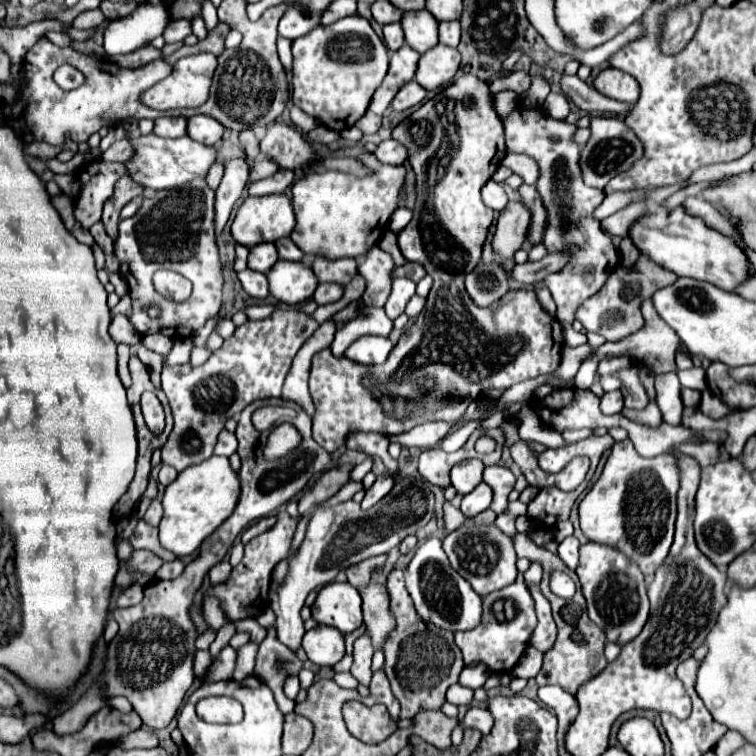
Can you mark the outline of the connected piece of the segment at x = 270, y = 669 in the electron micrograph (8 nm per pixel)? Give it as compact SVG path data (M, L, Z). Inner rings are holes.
M268 627L266 631L268 631L268 635L260 643L254 675L272 689L276 703L280 703L280 707L284 705L284 709L288 709L290 701L284 695L282 685L284 685L286 675L298 675L298 671L302 669L302 661L286 645L282 645L278 641L274 627Z

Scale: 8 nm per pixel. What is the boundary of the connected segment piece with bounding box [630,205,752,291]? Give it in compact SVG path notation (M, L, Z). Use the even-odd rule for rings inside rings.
M662 205L656 207L656 211L638 219L630 227L630 239L642 253L652 257L668 271L674 271L678 277L706 281L724 291L734 291L752 273L752 265L748 261L746 251L732 237L710 229L702 219L690 217L682 207L676 207L672 215Z

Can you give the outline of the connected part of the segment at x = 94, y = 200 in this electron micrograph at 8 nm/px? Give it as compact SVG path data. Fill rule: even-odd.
M102 159L86 165L86 167L80 171L78 179L82 181L82 191L80 191L80 195L78 195L76 203L74 203L74 215L76 215L76 219L82 223L84 229L90 229L96 221L100 221L100 217L102 217L102 205L104 205L106 199L112 195L114 183L116 183L122 175L126 175L124 163L106 163L106 161L102 161Z

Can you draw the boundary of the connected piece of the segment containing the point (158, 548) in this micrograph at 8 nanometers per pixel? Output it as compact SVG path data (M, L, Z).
M140 521L140 523L136 525L136 529L134 529L132 537L130 537L130 543L132 543L134 549L148 549L148 551L156 553L158 557L162 557L164 561L176 559L176 555L174 555L172 551L168 551L168 549L164 549L164 547L160 545L160 541L158 541L158 529L146 525L144 521Z

